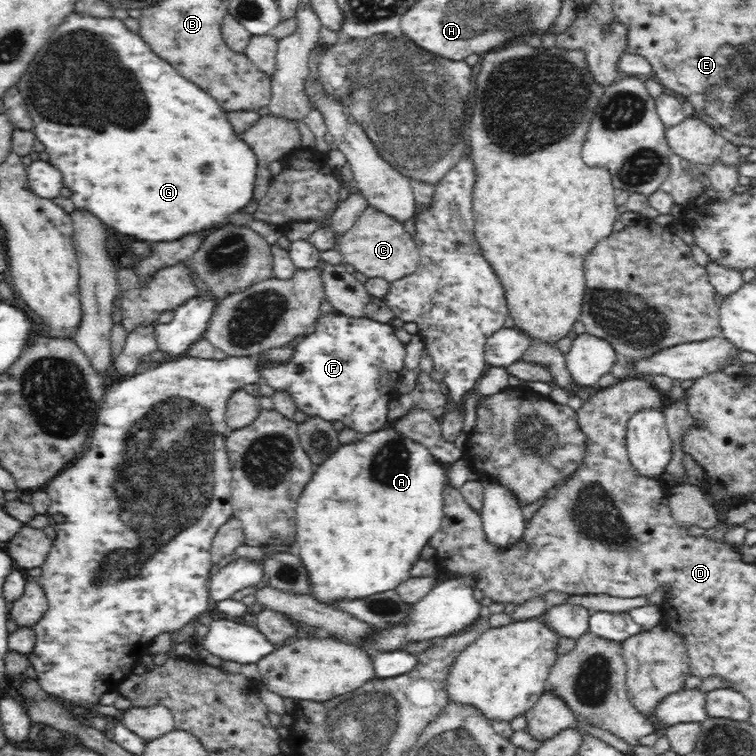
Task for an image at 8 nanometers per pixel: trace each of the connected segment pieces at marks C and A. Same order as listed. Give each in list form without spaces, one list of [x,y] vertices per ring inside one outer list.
[[[369,206],[362,216],[341,234],[336,248],[341,252],[344,262],[352,264],[355,270],[366,277],[384,276],[390,280],[404,278],[416,270],[420,253],[412,233],[407,232],[402,224],[402,221],[396,221],[394,217]]]
[[[389,424],[383,430],[375,431],[374,433],[364,435],[359,442],[342,445],[341,448],[330,456],[314,474],[314,478],[306,484],[302,496],[298,497],[298,504],[295,508],[296,532],[295,546],[297,555],[301,563],[307,570],[307,594],[310,595],[316,602],[325,604],[326,606],[335,607],[336,602],[342,600],[362,600],[374,594],[380,594],[387,590],[394,590],[397,586],[410,578],[410,570],[412,566],[421,560],[422,550],[430,543],[430,538],[435,532],[438,532],[443,521],[443,493],[444,484],[448,485],[448,478],[444,474],[446,467],[432,458],[428,454],[428,449],[420,443],[414,443],[412,440],[400,435],[394,431]]]

